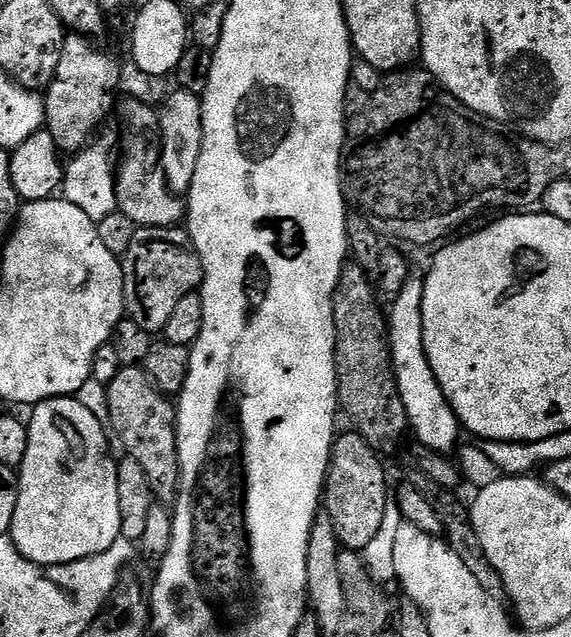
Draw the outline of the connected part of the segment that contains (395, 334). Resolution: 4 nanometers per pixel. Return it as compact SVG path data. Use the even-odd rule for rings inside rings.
M409 274L406 286L402 286L402 294L391 301L392 309L389 307L386 312L388 341L392 351L392 367L396 369L398 390L406 406L411 435L416 435L427 451L448 454L453 451L452 447L455 449L461 443L462 429L460 420L452 414L452 403L446 398L446 394L442 394L442 386L438 378L434 378L434 370L430 370L430 362L426 358L422 322L424 281L423 275Z

